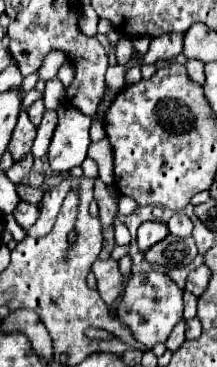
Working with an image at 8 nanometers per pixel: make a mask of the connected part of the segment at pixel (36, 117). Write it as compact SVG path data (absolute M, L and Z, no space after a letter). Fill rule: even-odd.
M38 99L38 101L34 101L32 105L30 105L30 109L28 109L28 115L30 115L30 121L38 127L40 125L40 121L42 121L42 115L44 115L44 101L42 99Z

